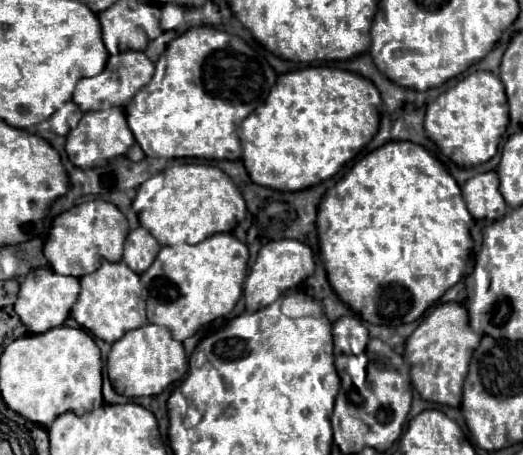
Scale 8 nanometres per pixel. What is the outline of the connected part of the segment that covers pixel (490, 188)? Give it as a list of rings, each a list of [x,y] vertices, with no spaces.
[[[495,171],[475,175],[463,185],[463,199],[475,219],[495,221],[507,211],[503,195],[499,193],[499,179]]]

